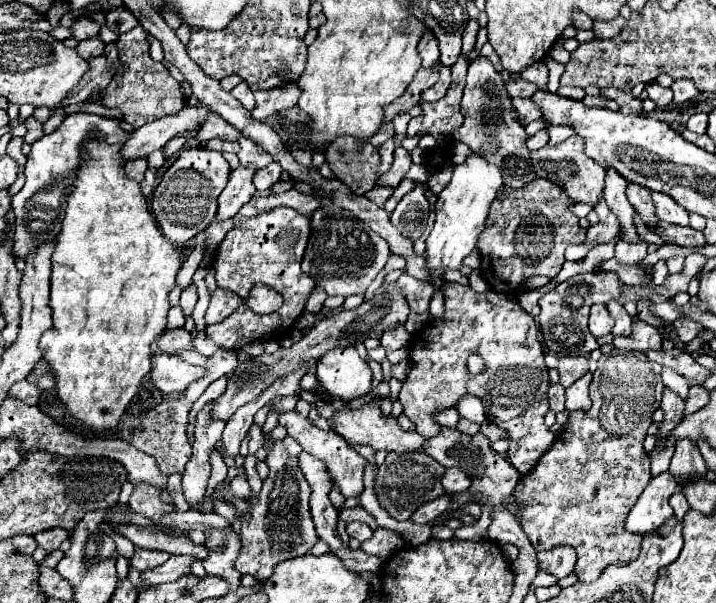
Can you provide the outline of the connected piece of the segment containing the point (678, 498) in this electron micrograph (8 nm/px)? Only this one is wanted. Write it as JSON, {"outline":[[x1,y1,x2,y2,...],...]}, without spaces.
{"outline":[[675,492,675,494,669,498,669,504,671,504,671,508,675,510,675,520,681,522,683,516,685,516,685,512,689,510,689,504,687,504,683,492]]}

